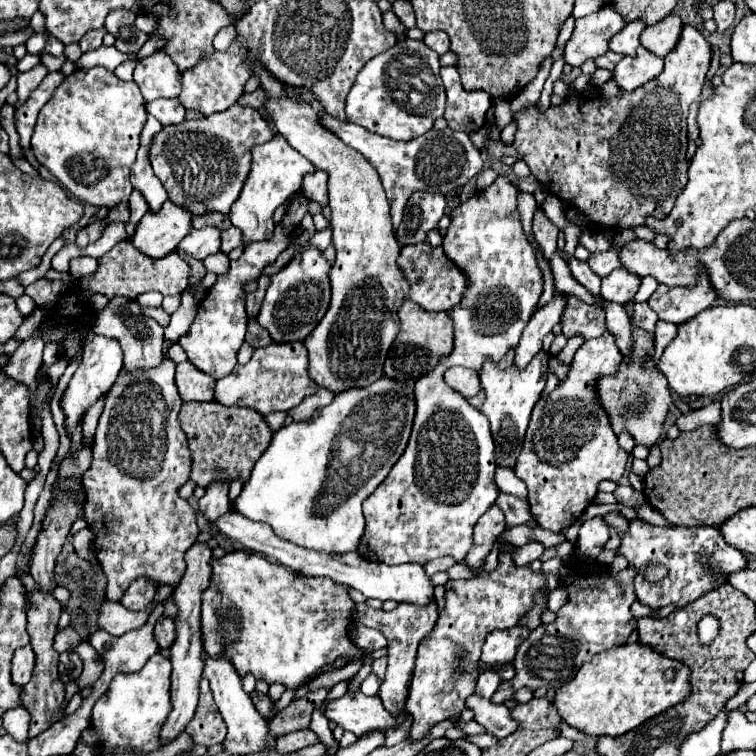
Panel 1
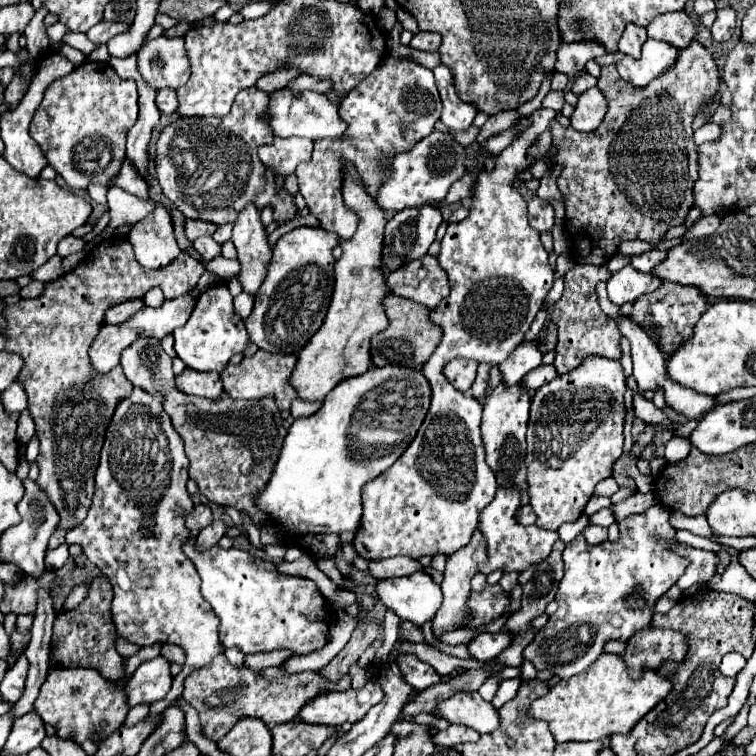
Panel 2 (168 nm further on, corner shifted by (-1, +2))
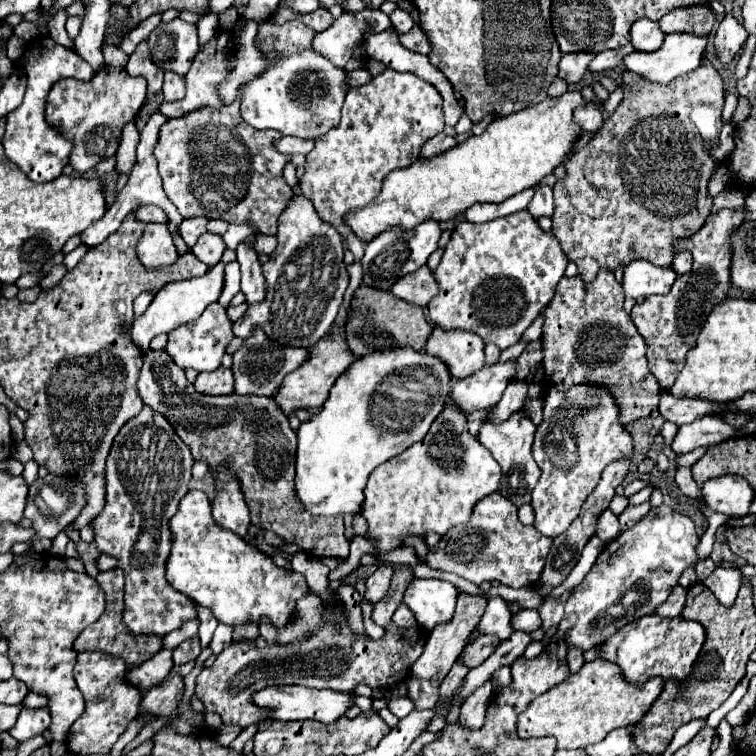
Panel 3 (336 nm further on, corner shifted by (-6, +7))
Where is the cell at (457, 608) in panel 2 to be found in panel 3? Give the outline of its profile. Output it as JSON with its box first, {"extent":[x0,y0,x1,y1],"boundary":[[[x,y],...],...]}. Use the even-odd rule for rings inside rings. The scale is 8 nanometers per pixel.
{"extent":[406,594,486,710],"boundary":[[[460,594],[454,618],[450,622],[446,622],[446,624],[440,624],[438,628],[434,628],[430,632],[430,638],[428,638],[428,642],[424,646],[422,656],[414,662],[414,666],[412,666],[412,670],[410,670],[408,678],[406,678],[408,698],[414,702],[414,710],[434,708],[434,704],[438,702],[438,688],[440,688],[442,680],[446,678],[446,674],[450,672],[452,664],[456,662],[458,654],[464,650],[468,636],[472,634],[472,630],[480,622],[480,616],[484,614],[484,608],[486,608],[484,598],[472,598],[470,594]]]}

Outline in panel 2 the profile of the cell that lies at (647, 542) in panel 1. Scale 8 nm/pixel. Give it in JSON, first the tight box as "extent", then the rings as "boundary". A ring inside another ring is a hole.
{"extent":[671,541,719,591],"boundary":[[[673,541],[671,549],[673,549],[673,553],[689,559],[689,567],[677,579],[677,587],[681,591],[689,589],[695,583],[707,583],[717,573],[717,565],[719,565],[719,555],[717,553],[705,551],[705,549],[697,549],[697,547],[679,543],[679,541]]]}

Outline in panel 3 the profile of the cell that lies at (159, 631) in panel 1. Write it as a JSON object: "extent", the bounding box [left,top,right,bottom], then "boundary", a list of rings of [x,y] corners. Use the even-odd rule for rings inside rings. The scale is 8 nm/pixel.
{"extent":[174,636,202,664],"boundary":[[[194,636],[194,638],[188,638],[184,640],[176,650],[174,650],[174,664],[186,664],[190,660],[194,660],[198,654],[200,654],[202,646],[200,646],[200,638]]]}

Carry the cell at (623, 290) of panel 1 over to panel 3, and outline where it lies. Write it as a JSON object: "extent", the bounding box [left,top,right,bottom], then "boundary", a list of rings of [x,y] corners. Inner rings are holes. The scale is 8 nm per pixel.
{"extent":[622,260,678,298],"boundary":[[[636,260],[624,268],[622,288],[626,298],[666,294],[670,292],[676,276],[678,274],[672,268],[660,268],[646,260]]]}

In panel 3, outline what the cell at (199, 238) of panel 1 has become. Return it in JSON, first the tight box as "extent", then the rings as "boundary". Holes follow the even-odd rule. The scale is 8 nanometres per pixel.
{"extent":[192,232,226,266],"boundary":[[[206,232],[206,234],[202,234],[202,236],[198,238],[198,242],[194,244],[192,254],[194,254],[200,262],[204,262],[206,266],[214,266],[214,264],[220,262],[224,250],[226,250],[226,246],[224,246],[222,236],[220,236],[220,234],[210,234],[210,232]]]}

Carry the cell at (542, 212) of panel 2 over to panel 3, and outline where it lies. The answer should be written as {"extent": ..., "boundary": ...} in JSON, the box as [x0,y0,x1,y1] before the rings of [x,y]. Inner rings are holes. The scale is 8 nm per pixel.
{"extent":[528,186,554,218],"boundary":[[[538,186],[534,190],[534,198],[528,204],[528,212],[534,218],[552,216],[552,212],[554,212],[554,198],[552,198],[552,188],[550,186]]]}

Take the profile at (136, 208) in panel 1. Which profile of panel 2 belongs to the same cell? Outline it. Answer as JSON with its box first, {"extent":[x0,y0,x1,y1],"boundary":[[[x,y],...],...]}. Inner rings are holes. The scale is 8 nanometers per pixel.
{"extent":[115,161,149,197],"boundary":[[[125,161],[123,167],[121,167],[121,173],[117,175],[115,179],[115,185],[119,185],[121,189],[125,189],[127,193],[135,195],[135,197],[149,197],[149,189],[147,189],[147,183],[145,179],[141,179],[141,175],[137,175],[133,169],[131,169],[131,163]]]}

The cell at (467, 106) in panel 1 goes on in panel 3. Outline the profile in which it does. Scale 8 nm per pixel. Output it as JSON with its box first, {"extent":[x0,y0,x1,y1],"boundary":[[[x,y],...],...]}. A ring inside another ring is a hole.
{"extent":[364,30,464,126],"boundary":[[[386,30],[386,32],[378,32],[378,34],[368,36],[368,40],[364,42],[364,48],[366,48],[368,58],[382,62],[386,68],[392,68],[392,70],[396,70],[396,72],[414,72],[414,74],[420,76],[422,80],[434,84],[434,88],[436,88],[436,90],[440,92],[440,96],[444,98],[444,106],[442,106],[442,110],[444,110],[444,122],[446,122],[448,126],[454,126],[454,124],[460,120],[460,116],[464,114],[464,108],[456,102],[456,98],[454,98],[454,90],[452,90],[452,86],[448,84],[446,76],[444,76],[438,68],[434,68],[434,66],[430,64],[428,56],[418,54],[418,52],[410,52],[410,50],[402,48],[402,44],[398,42],[398,34],[396,34],[396,30]]]}

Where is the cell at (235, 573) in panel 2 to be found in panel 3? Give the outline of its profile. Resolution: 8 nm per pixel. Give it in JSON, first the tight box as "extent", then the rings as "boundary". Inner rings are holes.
{"extent":[166,490,308,628],"boundary":[[[190,490],[180,500],[180,508],[170,520],[170,532],[172,552],[166,560],[166,580],[174,590],[210,608],[218,622],[238,626],[246,620],[254,620],[254,624],[258,624],[260,616],[266,614],[274,626],[280,628],[292,618],[296,600],[308,594],[308,584],[302,574],[274,566],[264,552],[234,532],[214,524],[210,500],[200,490]]]}

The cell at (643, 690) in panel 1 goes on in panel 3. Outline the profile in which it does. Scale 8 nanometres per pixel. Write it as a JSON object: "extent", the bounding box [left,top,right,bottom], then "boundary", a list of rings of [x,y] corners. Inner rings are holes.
{"extent":[518,658,662,750],"boundary":[[[596,658],[584,664],[576,674],[570,674],[562,684],[556,684],[548,692],[534,698],[530,706],[518,716],[518,736],[554,736],[558,740],[558,750],[586,748],[590,744],[602,742],[616,728],[638,724],[642,716],[650,710],[654,700],[660,696],[662,688],[662,678],[650,678],[646,686],[634,688],[622,678],[618,664]]]}

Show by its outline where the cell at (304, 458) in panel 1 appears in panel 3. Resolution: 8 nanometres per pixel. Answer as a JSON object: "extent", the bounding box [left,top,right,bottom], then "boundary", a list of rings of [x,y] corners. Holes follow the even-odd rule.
{"extent":[296,348,450,516],"boundary":[[[414,348],[360,356],[334,382],[322,412],[298,428],[296,496],[316,516],[358,514],[364,486],[376,466],[422,440],[450,398],[450,370]]]}

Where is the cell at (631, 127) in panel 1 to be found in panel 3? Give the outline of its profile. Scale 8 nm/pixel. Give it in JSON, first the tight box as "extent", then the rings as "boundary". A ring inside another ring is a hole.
{"extent":[552,58,724,282],"boundary":[[[704,58],[702,64],[700,64],[700,68],[696,68],[694,72],[688,72],[686,76],[680,76],[678,80],[672,80],[670,84],[652,84],[650,80],[646,80],[642,76],[626,72],[622,76],[622,88],[624,88],[624,96],[626,96],[622,100],[622,104],[604,122],[602,130],[598,134],[594,134],[594,138],[580,152],[576,152],[576,154],[570,156],[570,160],[566,162],[568,176],[564,180],[558,180],[558,184],[554,186],[556,208],[554,208],[554,214],[552,214],[552,232],[560,240],[562,250],[566,252],[568,260],[578,266],[580,276],[586,282],[594,280],[594,276],[602,268],[614,272],[618,266],[626,266],[626,264],[630,264],[634,260],[648,260],[648,262],[652,262],[656,266],[670,266],[670,260],[674,260],[674,256],[676,256],[676,252],[674,252],[674,240],[678,240],[678,238],[690,238],[694,232],[698,232],[702,228],[704,220],[712,212],[712,196],[708,194],[708,180],[710,180],[710,174],[712,174],[712,170],[716,166],[716,160],[712,158],[712,154],[708,152],[708,148],[716,146],[716,140],[714,140],[716,136],[712,134],[710,136],[710,144],[708,144],[708,140],[704,140],[700,136],[700,132],[702,130],[720,130],[722,128],[720,114],[722,114],[722,104],[724,104],[724,88],[722,88],[720,74],[714,70],[714,66],[710,64],[710,60]]]}

